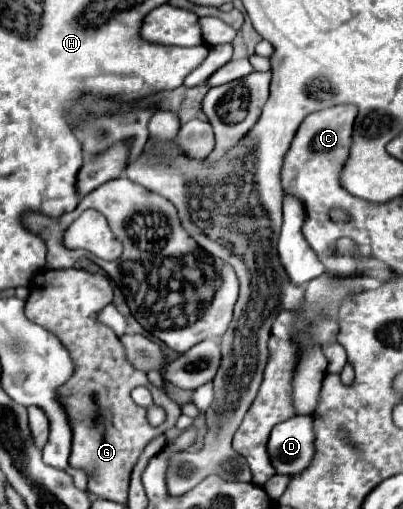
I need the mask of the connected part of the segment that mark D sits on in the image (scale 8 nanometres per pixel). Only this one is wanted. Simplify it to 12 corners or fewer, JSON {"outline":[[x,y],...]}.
{"outline":[[311,416],[277,424],[269,456],[277,474],[299,474],[315,456]]}

